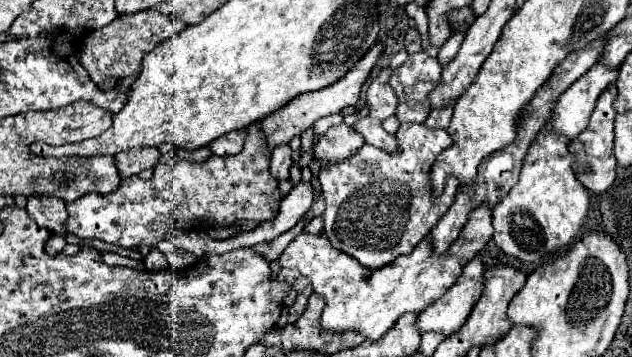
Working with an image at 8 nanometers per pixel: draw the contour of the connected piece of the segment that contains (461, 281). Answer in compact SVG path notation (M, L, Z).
M477 256L463 268L463 274L457 278L457 282L439 300L435 300L417 316L415 322L417 330L421 334L425 332L439 332L445 336L455 334L469 318L475 302L481 296L481 288L483 262Z

